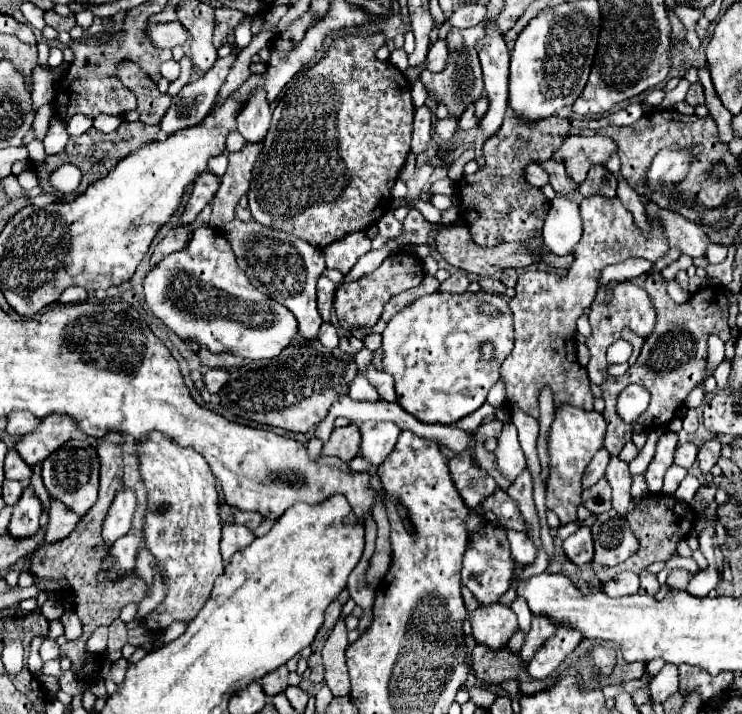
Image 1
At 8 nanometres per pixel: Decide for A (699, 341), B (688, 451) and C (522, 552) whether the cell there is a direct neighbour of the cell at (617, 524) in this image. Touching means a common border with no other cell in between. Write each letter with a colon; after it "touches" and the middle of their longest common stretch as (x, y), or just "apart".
A: apart
B: apart
C: apart

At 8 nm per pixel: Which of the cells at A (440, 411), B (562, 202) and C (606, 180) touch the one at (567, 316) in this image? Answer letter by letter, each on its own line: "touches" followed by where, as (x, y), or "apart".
A: touches (513, 338)
B: touches (582, 227)
C: touches (600, 195)

